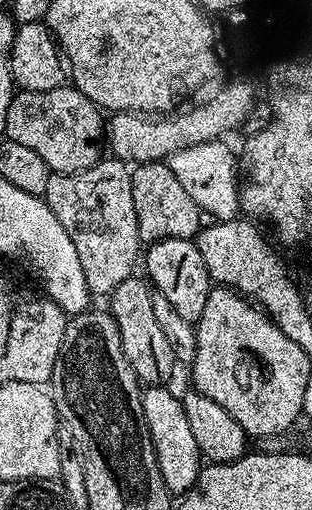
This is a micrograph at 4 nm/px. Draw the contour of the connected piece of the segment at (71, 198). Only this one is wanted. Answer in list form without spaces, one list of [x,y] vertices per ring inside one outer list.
[[[100,159],[93,167],[80,173],[52,173],[43,197],[53,215],[57,215],[57,223],[61,223],[65,231],[69,231],[69,239],[73,239],[73,247],[77,247],[77,255],[81,259],[81,271],[85,271],[85,283],[91,288],[92,294],[109,295],[115,290],[117,283],[136,272],[135,260],[138,257],[140,260],[141,242],[137,231],[137,211],[133,207],[133,187],[128,162]]]

